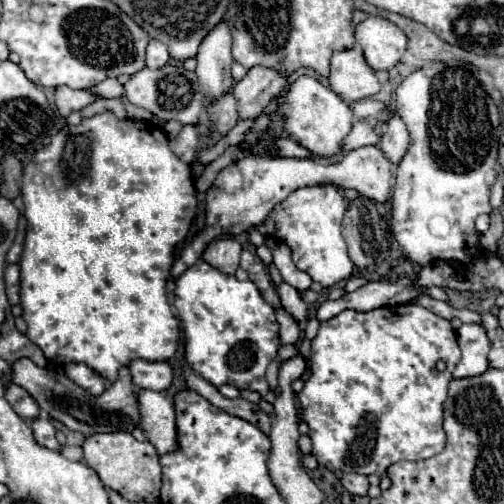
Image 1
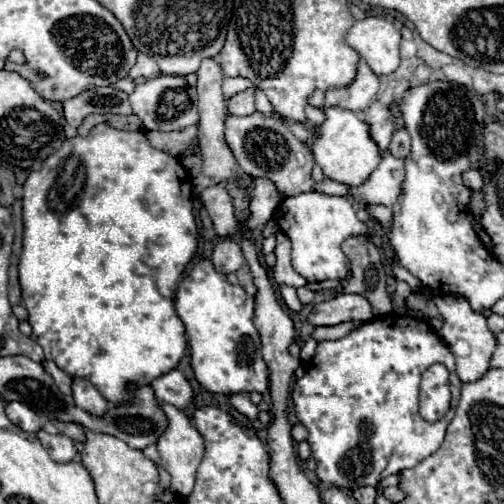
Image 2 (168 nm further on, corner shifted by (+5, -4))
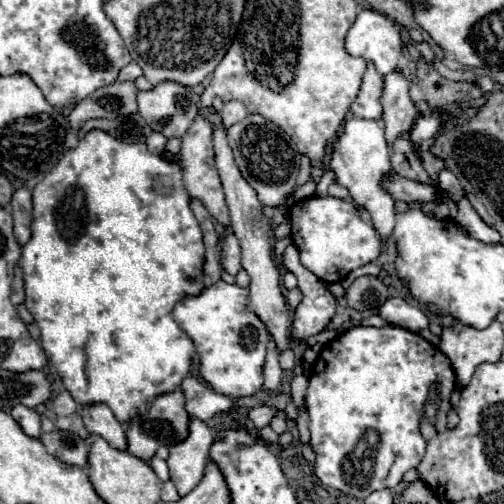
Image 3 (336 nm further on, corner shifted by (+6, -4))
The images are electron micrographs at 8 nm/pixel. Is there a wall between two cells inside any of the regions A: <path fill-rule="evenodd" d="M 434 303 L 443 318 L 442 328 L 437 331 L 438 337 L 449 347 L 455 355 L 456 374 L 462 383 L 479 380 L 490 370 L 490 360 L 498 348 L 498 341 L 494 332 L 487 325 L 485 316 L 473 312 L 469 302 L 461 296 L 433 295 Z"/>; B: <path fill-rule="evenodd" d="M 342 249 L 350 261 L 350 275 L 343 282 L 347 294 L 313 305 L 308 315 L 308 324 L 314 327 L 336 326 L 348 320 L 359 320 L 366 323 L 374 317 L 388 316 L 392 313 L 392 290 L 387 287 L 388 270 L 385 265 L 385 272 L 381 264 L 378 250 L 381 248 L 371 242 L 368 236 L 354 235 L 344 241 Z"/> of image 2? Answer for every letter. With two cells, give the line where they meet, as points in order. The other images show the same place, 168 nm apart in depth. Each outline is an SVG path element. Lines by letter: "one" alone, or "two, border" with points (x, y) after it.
A: one
B: two, border (347, 294), (362, 295), (368, 301), (374, 316)

